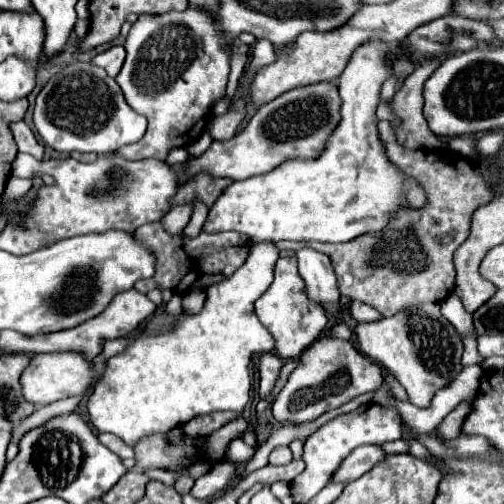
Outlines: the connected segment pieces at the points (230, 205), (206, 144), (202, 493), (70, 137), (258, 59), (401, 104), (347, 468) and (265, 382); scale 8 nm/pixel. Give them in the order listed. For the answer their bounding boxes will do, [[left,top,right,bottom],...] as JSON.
[[202,42,424,242],[187,131,213,158],[190,462,238,498],[32,62,146,156],[240,40,276,82],[390,60,442,150],[332,444,384,484],[258,354,282,396]]

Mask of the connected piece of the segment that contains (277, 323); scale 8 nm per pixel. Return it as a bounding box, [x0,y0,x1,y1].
[254,256,328,360]

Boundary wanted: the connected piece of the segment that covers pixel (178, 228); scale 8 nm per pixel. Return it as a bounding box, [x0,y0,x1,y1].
[161,204,193,236]

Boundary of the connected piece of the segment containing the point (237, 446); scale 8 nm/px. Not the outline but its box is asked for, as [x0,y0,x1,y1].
[226,438,254,464]

